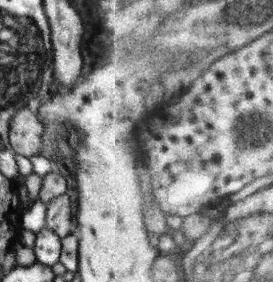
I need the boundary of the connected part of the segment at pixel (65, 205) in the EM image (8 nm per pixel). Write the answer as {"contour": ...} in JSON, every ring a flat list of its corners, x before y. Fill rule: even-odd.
{"contour":[[66,193,56,196,45,203,45,227,54,232,56,236,62,238,74,232,72,218,74,210,70,206,70,196]]}

